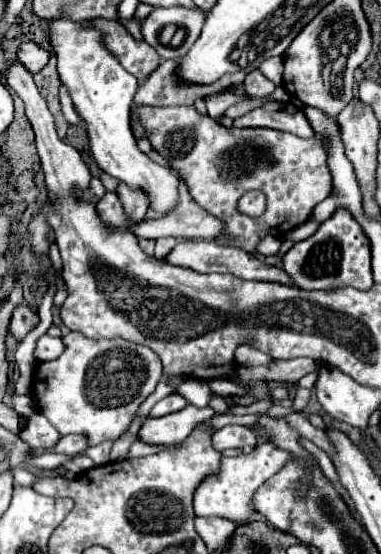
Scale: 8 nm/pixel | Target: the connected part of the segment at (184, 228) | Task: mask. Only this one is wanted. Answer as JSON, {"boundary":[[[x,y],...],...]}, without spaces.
{"boundary":[[[185,183],[179,185],[179,207],[161,217],[161,219],[151,219],[151,221],[141,221],[135,227],[129,227],[137,237],[147,237],[147,239],[159,239],[159,237],[193,237],[193,239],[211,239],[217,237],[223,229],[223,223],[215,217],[211,217],[207,211],[203,211],[191,195],[187,193]]]}

